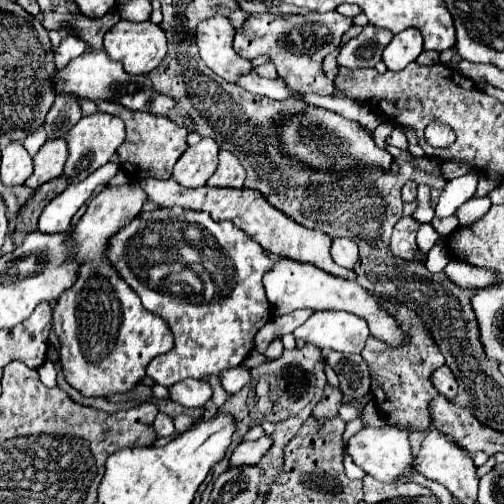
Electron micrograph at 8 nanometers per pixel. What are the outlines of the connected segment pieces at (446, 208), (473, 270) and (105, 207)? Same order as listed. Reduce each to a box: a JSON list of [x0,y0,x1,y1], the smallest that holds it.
[[435,172,477,218],[445,260,499,288],[53,186,173,396]]

